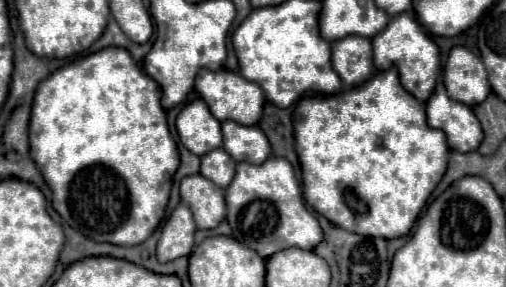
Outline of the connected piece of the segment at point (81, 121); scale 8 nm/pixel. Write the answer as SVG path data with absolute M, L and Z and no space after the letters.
M106 47L100 49L96 53L84 55L78 61L54 71L52 75L48 75L36 89L34 93L34 103L32 103L32 117L30 117L30 155L36 163L36 167L42 171L50 191L52 191L52 207L54 211L64 219L64 223L68 223L70 227L74 227L76 231L80 231L82 235L94 239L94 241L108 241L114 245L138 245L142 241L146 241L152 231L158 227L160 219L164 217L164 209L170 197L170 187L172 187L172 175L178 169L180 157L178 157L178 149L176 143L170 135L168 123L166 123L166 113L160 105L160 89L158 83L148 77L144 73L144 69L130 57L130 53L122 47Z

